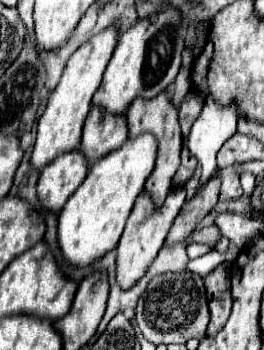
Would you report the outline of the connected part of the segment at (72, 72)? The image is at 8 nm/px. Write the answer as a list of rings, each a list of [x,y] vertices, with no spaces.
[[[108,27],[106,31],[94,35],[88,43],[84,43],[68,61],[60,83],[56,85],[56,89],[52,91],[52,95],[48,97],[46,109],[42,113],[42,117],[38,119],[38,133],[36,133],[36,143],[30,155],[30,167],[40,171],[44,169],[48,163],[52,163],[56,157],[74,151],[80,143],[80,135],[82,135],[82,125],[84,119],[90,111],[90,99],[94,95],[94,91],[100,87],[102,81],[102,73],[112,57],[112,51],[116,47],[118,41],[118,31],[116,27]]]

